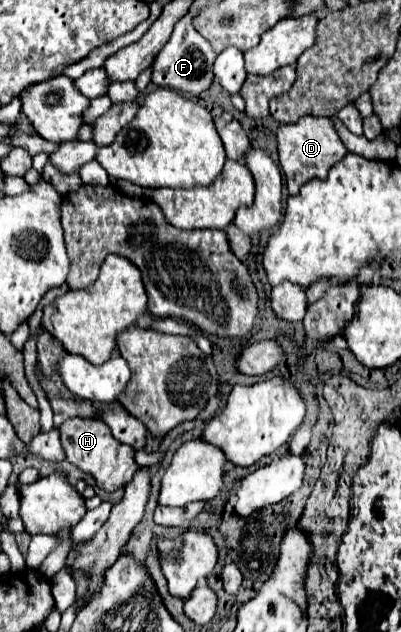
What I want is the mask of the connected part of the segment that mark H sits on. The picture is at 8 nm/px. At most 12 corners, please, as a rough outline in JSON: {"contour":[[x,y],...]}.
{"contour":[[101,420],[59,428],[67,460],[105,492],[129,484],[135,450]]}

